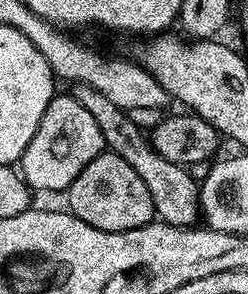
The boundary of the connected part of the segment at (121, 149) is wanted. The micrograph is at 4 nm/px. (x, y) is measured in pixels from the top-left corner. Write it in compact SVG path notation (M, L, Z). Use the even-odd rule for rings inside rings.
M77 82L70 87L69 93L72 98L79 101L81 108L87 109L92 114L93 120L97 120L97 128L101 128L104 147L110 153L121 156L125 160L125 164L129 164L129 168L133 168L133 172L137 172L137 176L141 176L145 188L149 188L149 196L153 200L153 208L155 209L155 218L160 222L168 222L170 226L195 226L200 221L201 211L199 208L200 183L197 178L195 182L194 176L191 175L194 173L186 166L178 166L165 160L165 156L161 156L161 152L157 152L151 146L150 137L144 131L139 130L132 120L129 120L127 111L117 104L113 104L113 100L105 100L105 96L101 96L101 92L97 92L97 88L89 88L89 84Z

